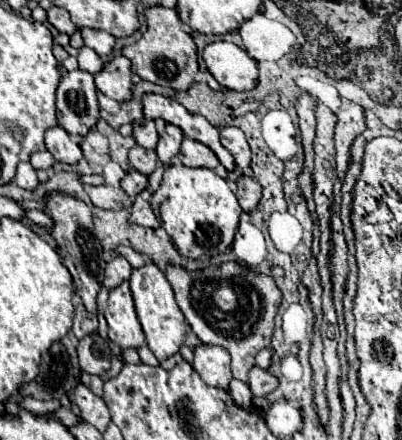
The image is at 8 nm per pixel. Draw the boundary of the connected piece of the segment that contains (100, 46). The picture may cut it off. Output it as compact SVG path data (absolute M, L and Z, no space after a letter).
M88 27L78 29L78 31L82 33L84 45L90 47L90 49L94 49L100 57L106 57L106 55L112 51L116 39L114 39L110 33L106 33L106 31L96 31L96 29L88 29Z

